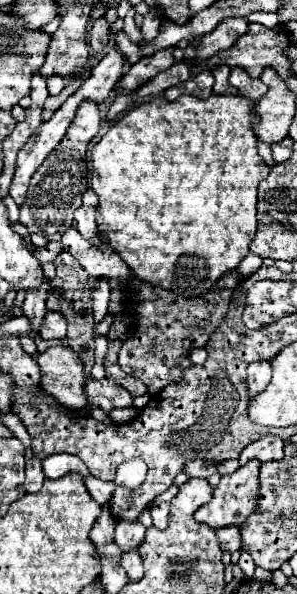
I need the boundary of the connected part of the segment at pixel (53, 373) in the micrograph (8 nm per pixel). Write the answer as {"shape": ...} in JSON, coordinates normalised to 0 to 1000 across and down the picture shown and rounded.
{"shape":[[[205,581],[165,584],[125,598],[125,611],[138,621],[138,652],[165,665],[246,692],[286,685],[279,608],[246,588]]]}

